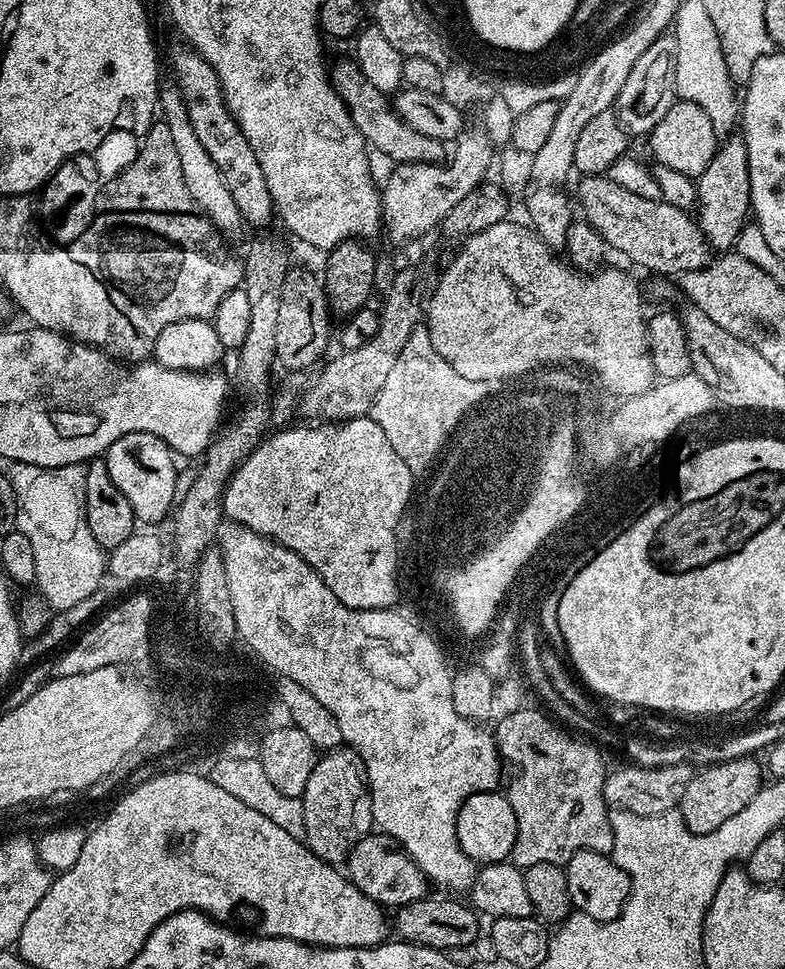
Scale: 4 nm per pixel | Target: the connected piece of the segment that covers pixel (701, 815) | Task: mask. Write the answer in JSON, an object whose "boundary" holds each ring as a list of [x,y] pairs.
{"boundary":[[[744,756],[737,760],[722,761],[721,764],[701,767],[693,775],[686,790],[680,795],[678,805],[680,816],[691,832],[710,834],[710,830],[718,830],[718,826],[722,826],[722,822],[734,818],[734,814],[738,814],[738,810],[745,808],[758,795],[765,783],[766,772],[761,761],[759,764],[756,760],[758,759],[752,756]]]}

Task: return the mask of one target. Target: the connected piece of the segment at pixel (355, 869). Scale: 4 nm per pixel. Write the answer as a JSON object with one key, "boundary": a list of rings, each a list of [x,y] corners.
{"boundary":[[[383,834],[364,836],[352,847],[346,861],[346,875],[354,886],[358,886],[358,890],[362,890],[362,894],[366,894],[366,898],[388,910],[418,902],[429,895],[430,881],[423,870],[395,840]]]}

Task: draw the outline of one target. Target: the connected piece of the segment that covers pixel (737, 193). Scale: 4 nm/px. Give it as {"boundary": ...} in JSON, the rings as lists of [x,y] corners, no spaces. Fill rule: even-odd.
{"boundary":[[[733,134],[717,147],[710,166],[706,166],[704,173],[696,180],[696,201],[698,203],[698,213],[700,212],[698,225],[704,237],[708,239],[708,243],[720,254],[735,249],[736,239],[740,236],[740,231],[749,219],[752,207],[750,170],[748,169],[743,135]]]}

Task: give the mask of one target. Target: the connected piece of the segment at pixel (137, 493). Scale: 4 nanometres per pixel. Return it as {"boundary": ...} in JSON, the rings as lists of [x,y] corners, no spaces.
{"boundary":[[[131,432],[130,434],[122,434],[122,438],[118,438],[108,447],[108,451],[102,456],[106,470],[110,470],[110,482],[114,482],[114,486],[118,486],[118,490],[122,490],[122,494],[126,494],[126,502],[130,502],[130,506],[134,510],[137,521],[144,526],[156,526],[159,520],[169,519],[170,513],[173,511],[174,505],[178,500],[178,488],[176,492],[176,460],[171,448],[166,442],[162,442],[162,438],[158,438],[152,432]]]}

